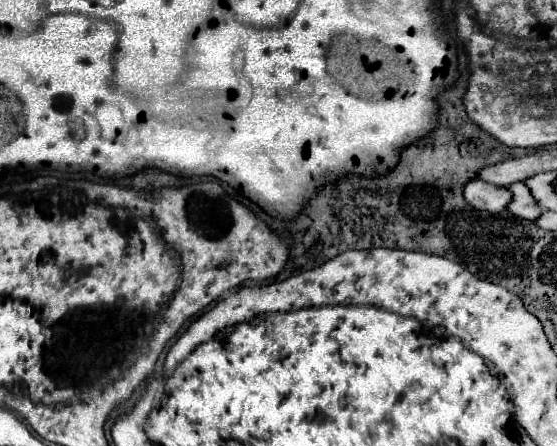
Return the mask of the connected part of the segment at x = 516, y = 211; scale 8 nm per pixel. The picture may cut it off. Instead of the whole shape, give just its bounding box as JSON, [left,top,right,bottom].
[509,183,541,221]

